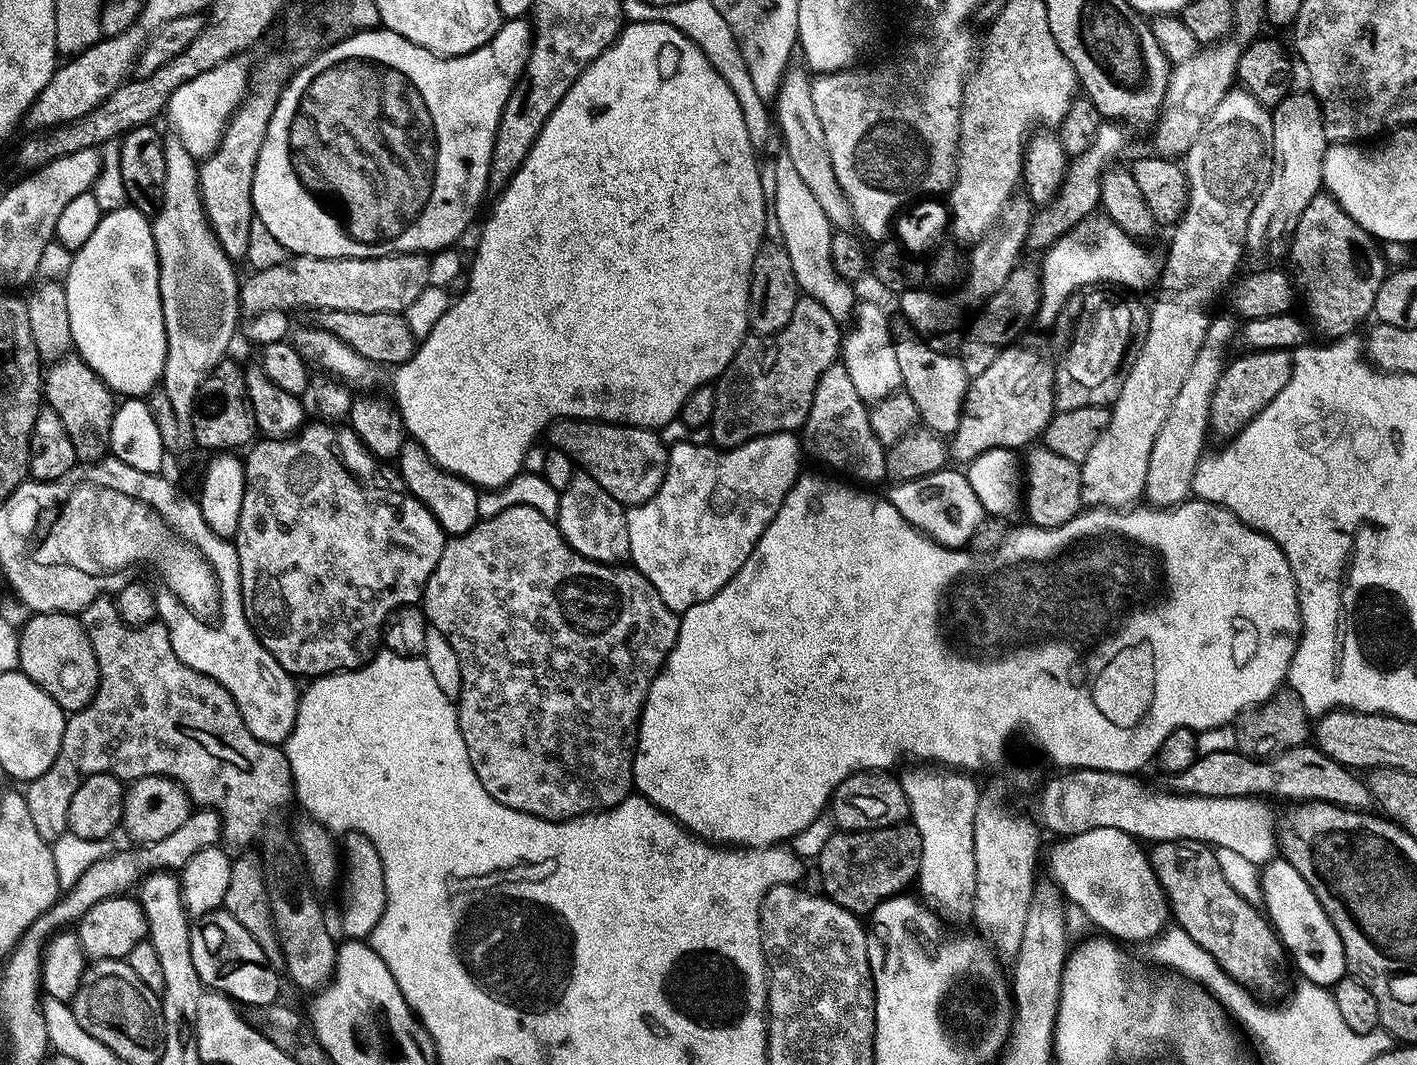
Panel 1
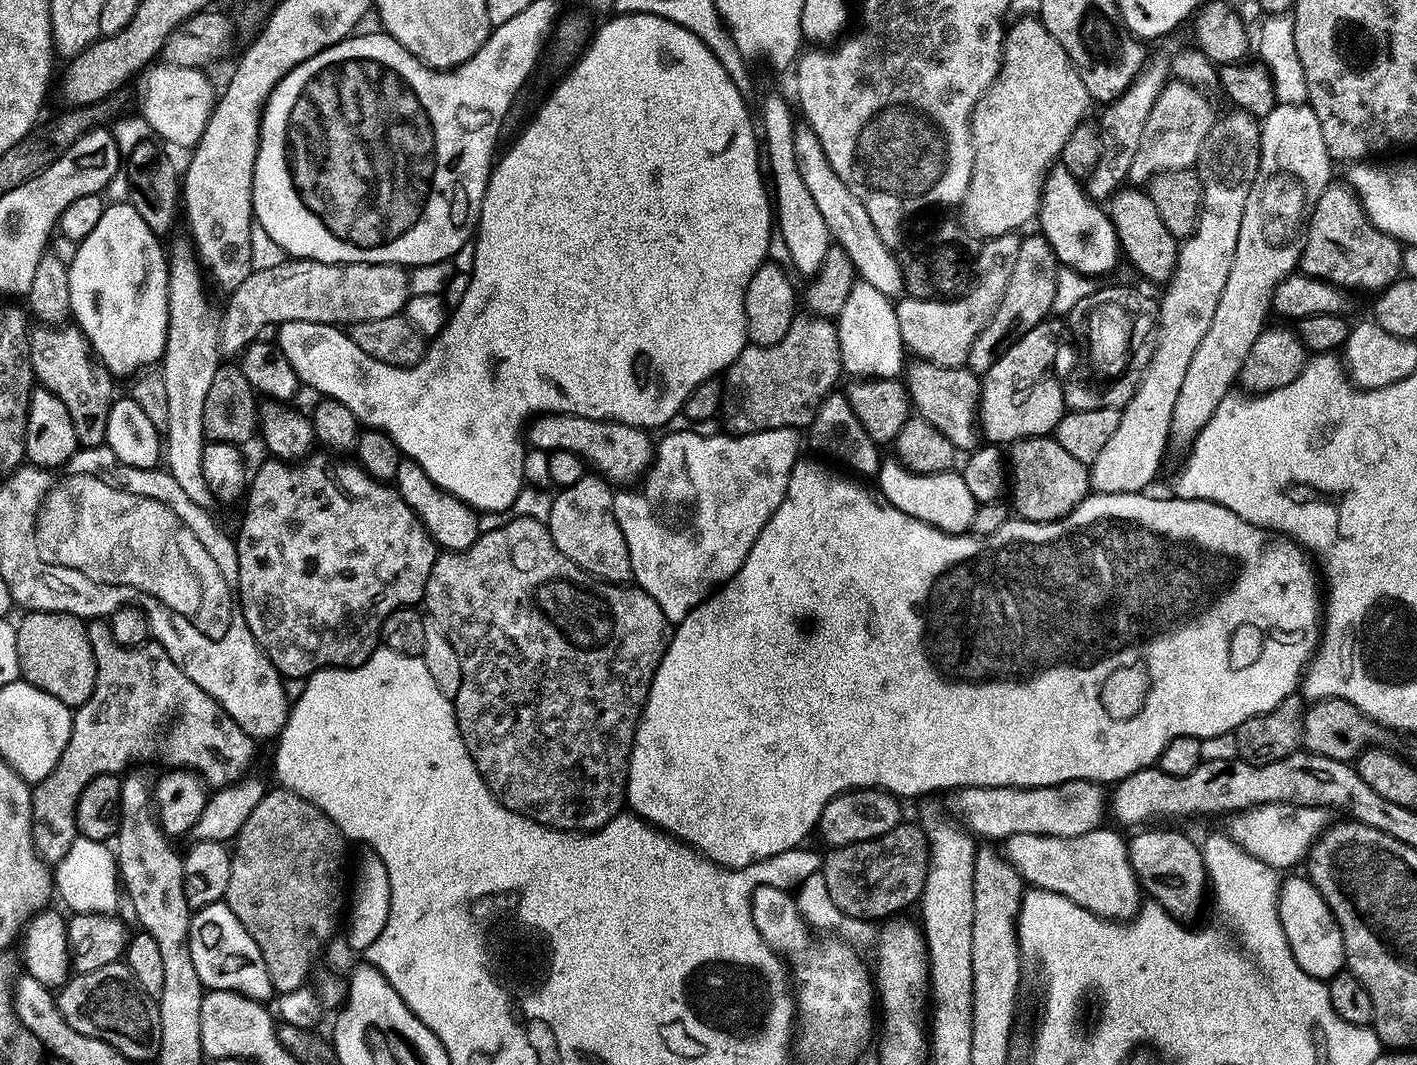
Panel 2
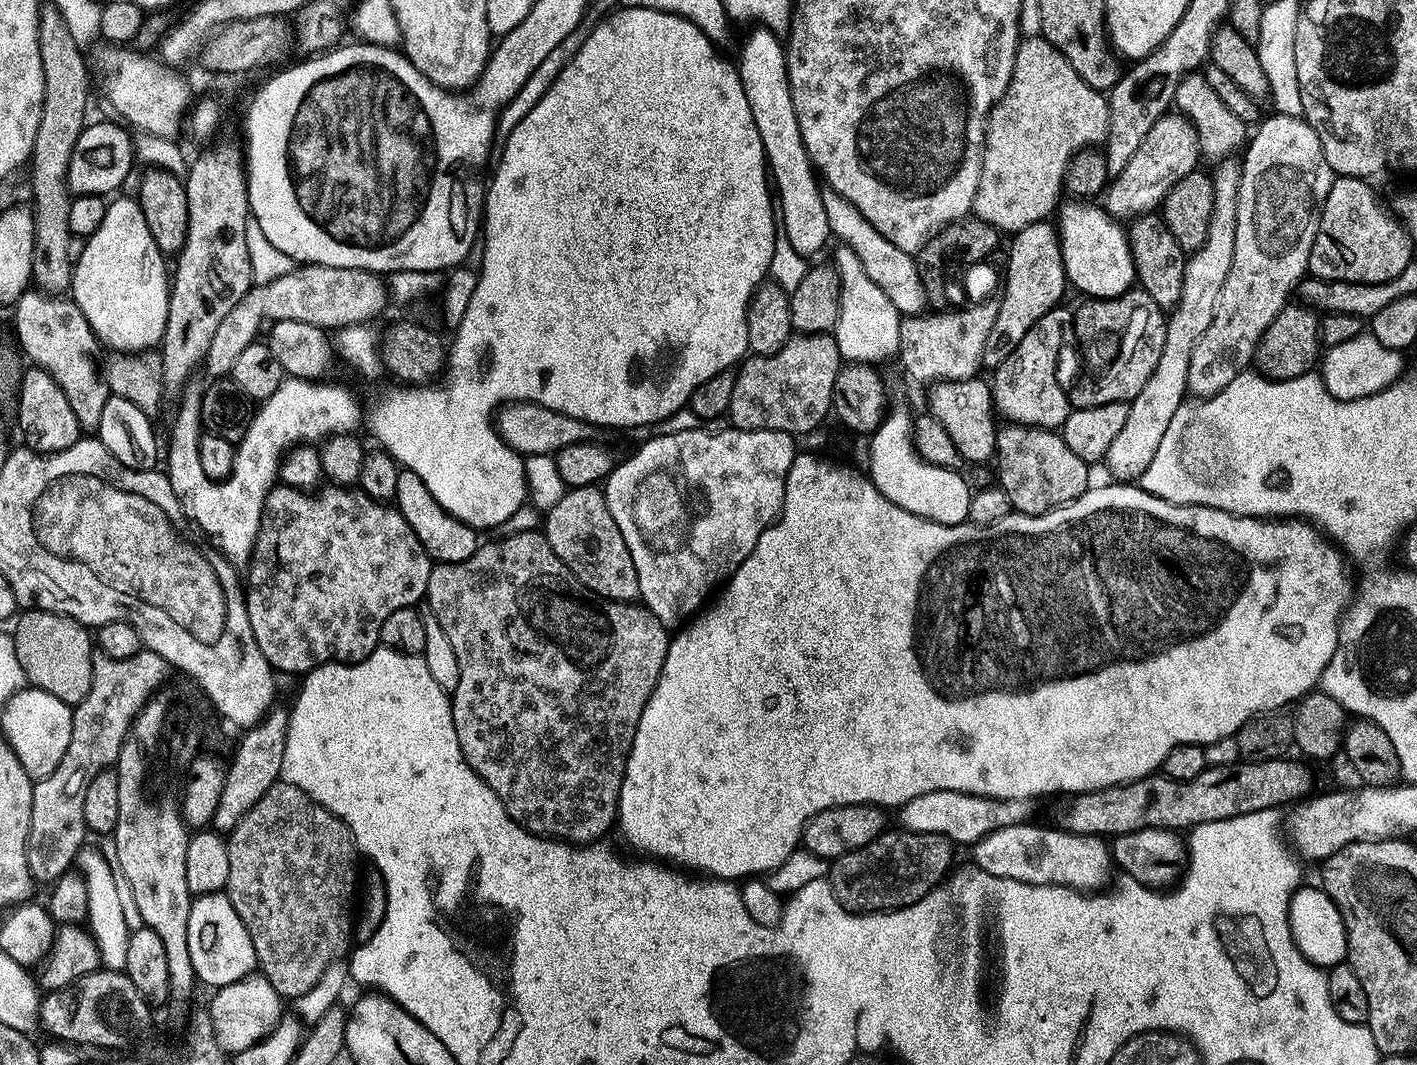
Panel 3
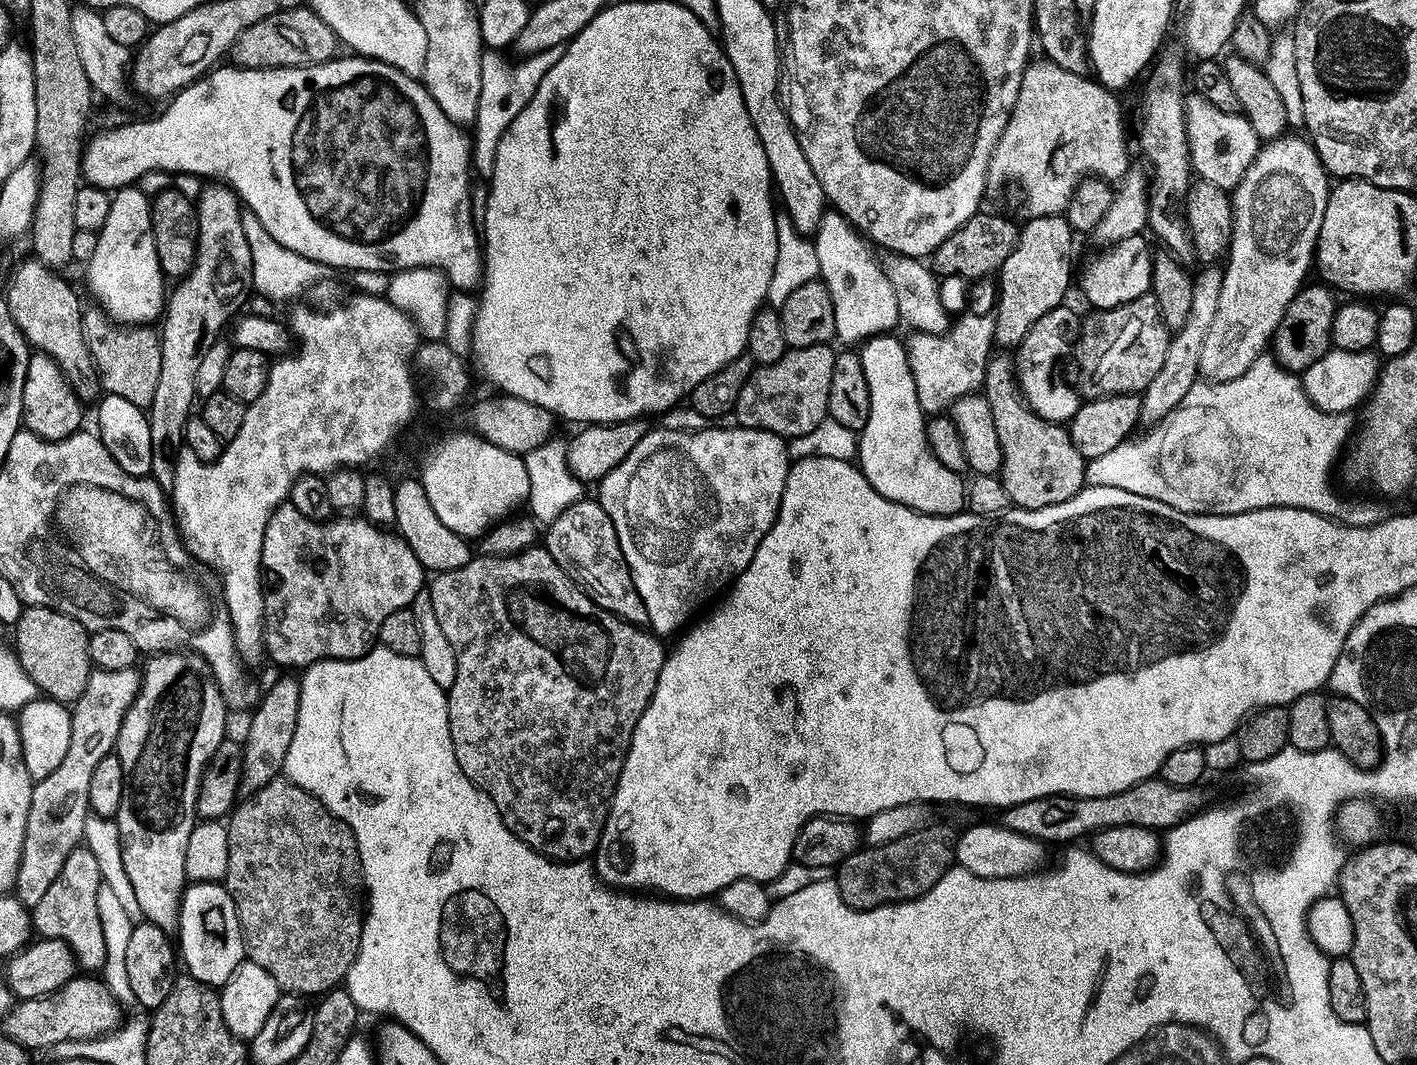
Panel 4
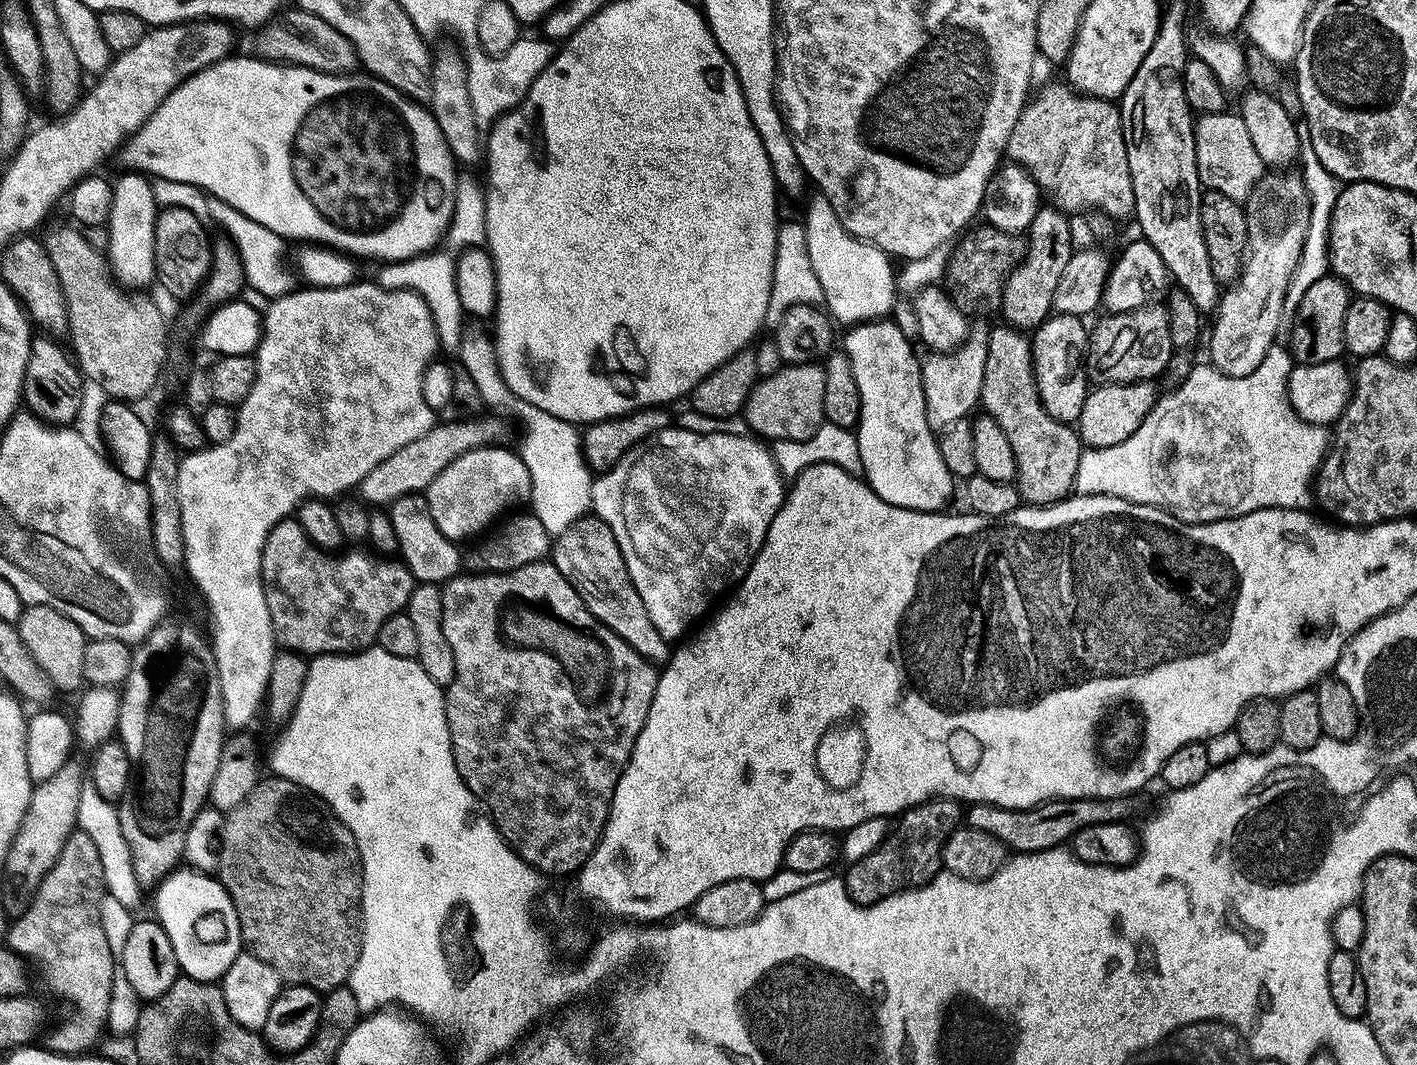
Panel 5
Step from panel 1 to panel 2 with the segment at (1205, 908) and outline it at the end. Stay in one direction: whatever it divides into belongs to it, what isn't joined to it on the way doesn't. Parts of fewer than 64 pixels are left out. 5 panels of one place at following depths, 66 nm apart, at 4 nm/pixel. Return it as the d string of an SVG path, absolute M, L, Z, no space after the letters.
M1148 826L1145 827L1143 830L1137 831L1140 833L1138 833L1137 836L1133 838L1133 840L1131 838L1127 841L1130 866L1133 867L1133 872L1136 875L1136 878L1138 880L1141 889L1143 889L1143 891L1147 893L1147 895L1149 892L1149 894L1152 895L1149 897L1151 897L1151 899L1155 901L1155 903L1159 904L1161 908L1165 908L1165 910L1167 910L1171 916L1175 916L1177 920L1181 922L1188 922L1188 919L1190 919L1191 916L1196 916L1199 914L1200 907L1202 907L1204 904L1204 896L1206 900L1206 893L1209 891L1210 888L1208 882L1208 871L1206 870L1206 866L1204 865L1204 849L1203 847L1201 847L1199 843L1197 843L1197 841L1195 844L1195 842L1192 841L1191 838L1188 837L1187 834L1184 832L1175 832L1175 830L1172 828L1152 828L1152 827L1153 826Z

